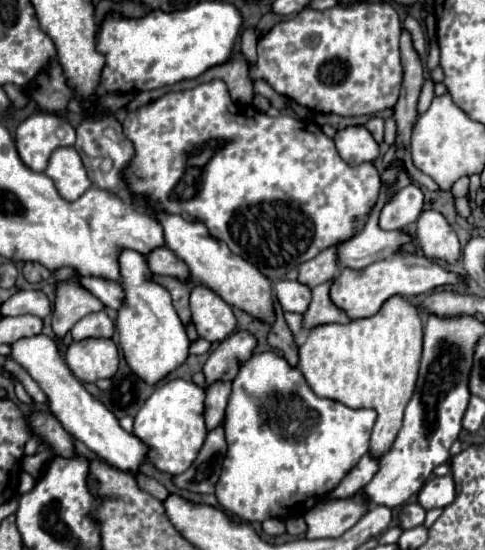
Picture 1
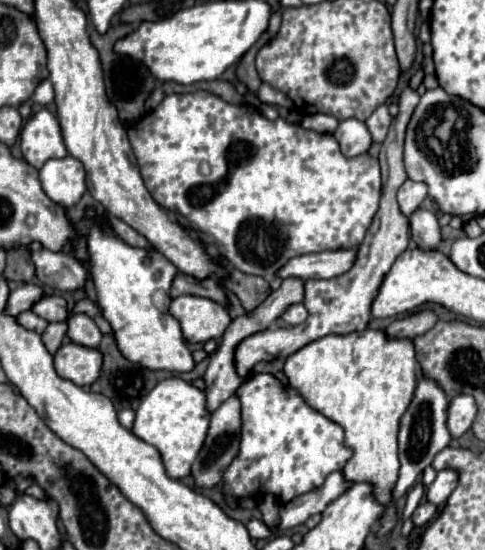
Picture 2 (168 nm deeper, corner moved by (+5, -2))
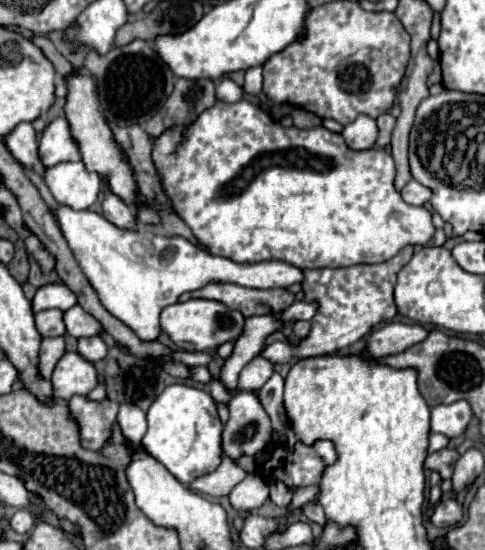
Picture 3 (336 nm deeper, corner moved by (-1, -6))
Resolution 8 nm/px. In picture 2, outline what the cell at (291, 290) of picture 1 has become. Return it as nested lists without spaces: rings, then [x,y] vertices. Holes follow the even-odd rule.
[[[302,303],[292,305],[292,307],[282,315],[282,319],[284,319],[288,325],[300,325],[300,323],[306,321],[306,317],[308,317],[308,311],[306,311],[306,307],[304,307]]]

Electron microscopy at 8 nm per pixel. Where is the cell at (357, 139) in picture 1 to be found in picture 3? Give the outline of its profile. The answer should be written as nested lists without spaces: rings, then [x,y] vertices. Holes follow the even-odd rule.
[[[358,115],[356,121],[352,121],[344,127],[342,137],[348,143],[348,147],[352,147],[354,151],[372,149],[376,143],[376,137],[378,137],[376,121],[368,115]]]

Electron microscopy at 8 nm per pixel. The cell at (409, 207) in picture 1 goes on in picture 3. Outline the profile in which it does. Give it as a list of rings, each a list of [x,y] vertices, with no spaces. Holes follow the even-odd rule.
[[[412,179],[412,181],[408,181],[408,185],[404,187],[404,191],[400,195],[410,205],[424,205],[430,199],[432,193],[428,191],[428,187],[424,187],[424,185],[420,185],[418,181]]]

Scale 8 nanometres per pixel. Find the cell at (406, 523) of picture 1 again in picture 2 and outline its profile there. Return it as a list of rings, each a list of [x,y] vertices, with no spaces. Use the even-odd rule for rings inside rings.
[[[422,503],[422,505],[418,505],[418,509],[416,509],[416,513],[412,515],[412,521],[414,521],[414,525],[416,527],[422,527],[422,525],[426,525],[426,523],[430,523],[432,519],[434,519],[434,515],[436,515],[436,505],[432,505],[432,503]]]

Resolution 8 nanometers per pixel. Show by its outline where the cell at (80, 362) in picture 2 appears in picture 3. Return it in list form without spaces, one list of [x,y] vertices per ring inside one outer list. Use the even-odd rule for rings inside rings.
[[[64,353],[52,373],[52,385],[58,399],[88,395],[98,385],[98,371],[80,353]]]

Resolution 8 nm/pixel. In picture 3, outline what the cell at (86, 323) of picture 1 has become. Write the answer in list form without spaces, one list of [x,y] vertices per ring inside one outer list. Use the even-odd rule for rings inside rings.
[[[100,335],[80,337],[80,339],[78,339],[78,353],[80,353],[84,359],[92,361],[92,363],[104,359],[106,351],[108,351],[108,347],[106,347],[106,343],[104,343],[104,339],[102,339]]]

